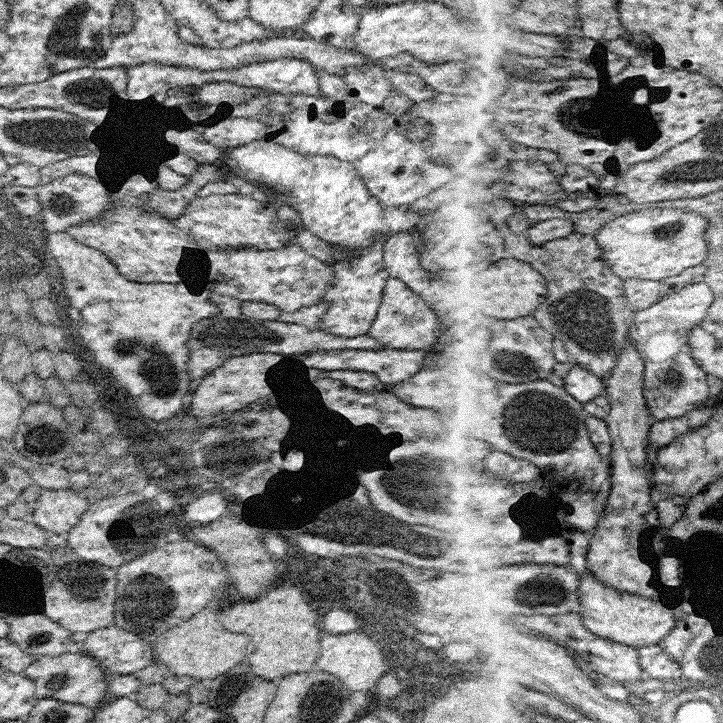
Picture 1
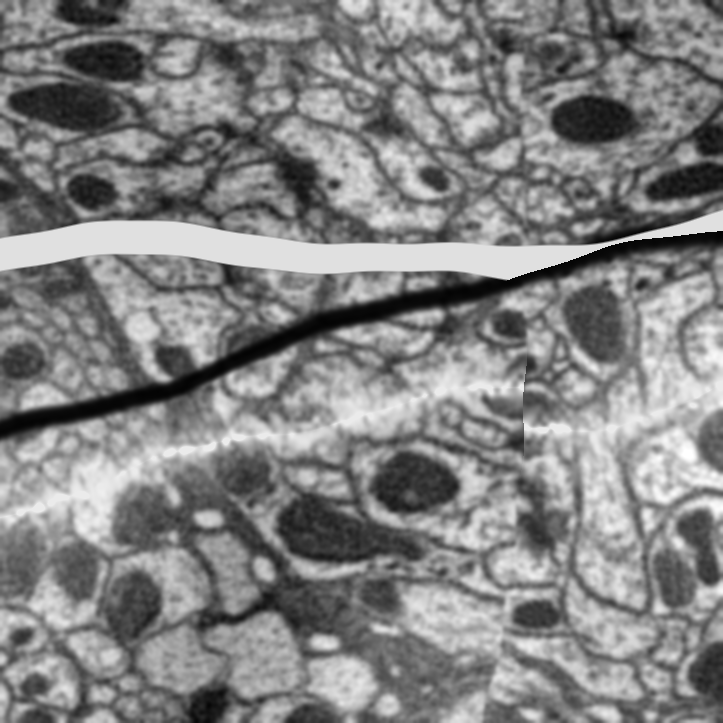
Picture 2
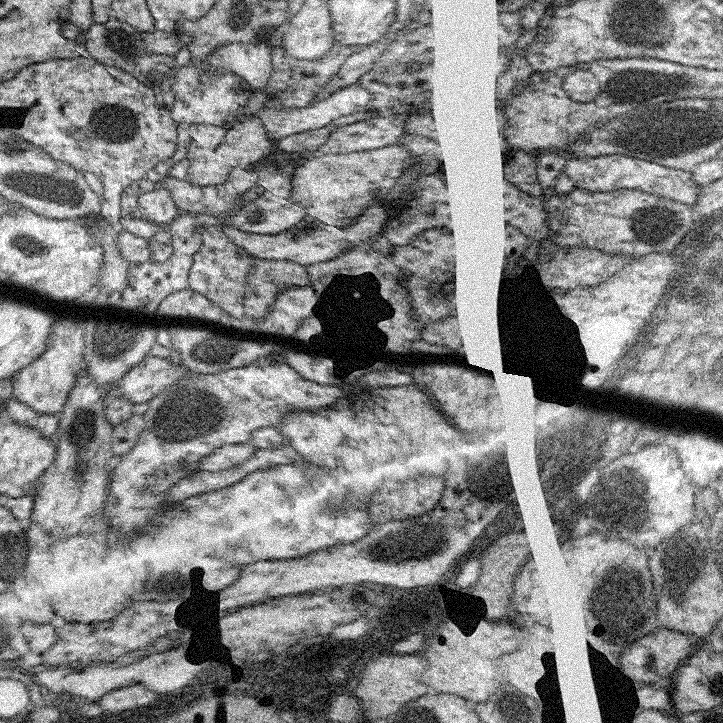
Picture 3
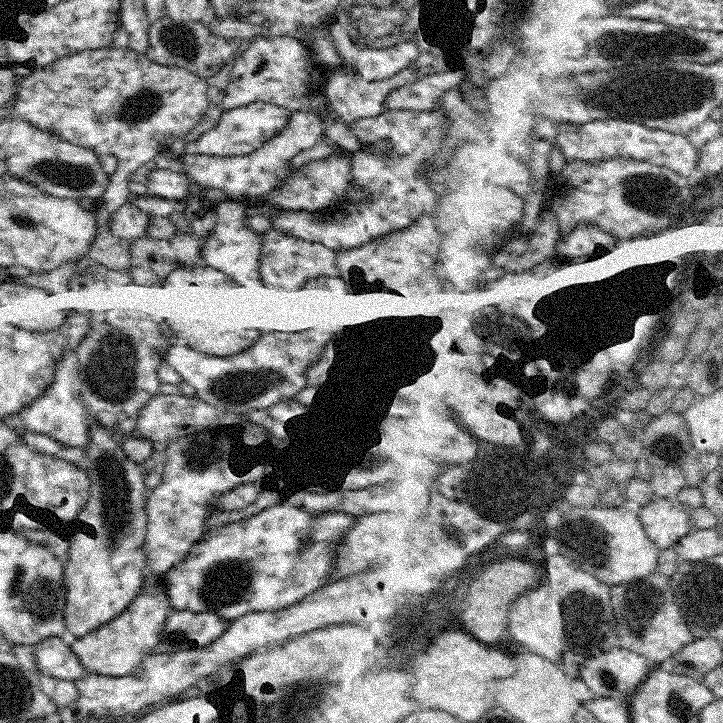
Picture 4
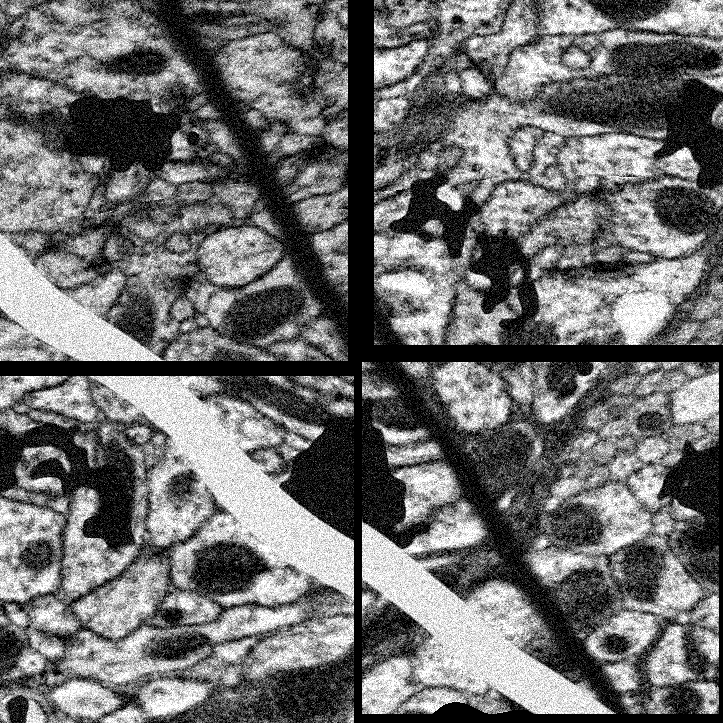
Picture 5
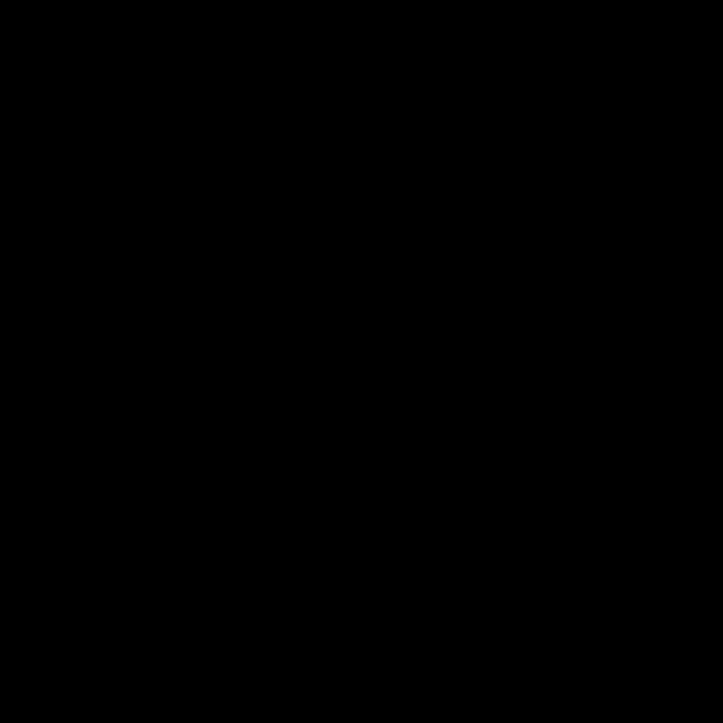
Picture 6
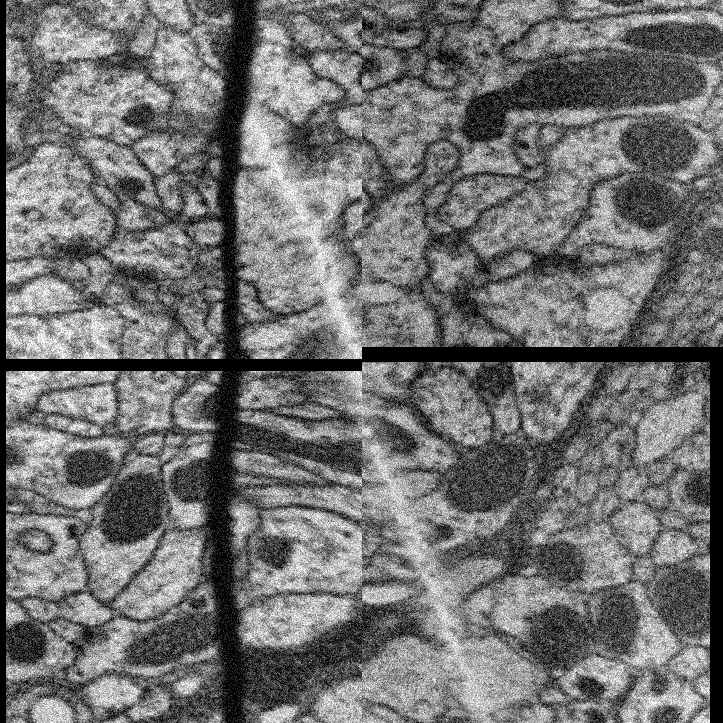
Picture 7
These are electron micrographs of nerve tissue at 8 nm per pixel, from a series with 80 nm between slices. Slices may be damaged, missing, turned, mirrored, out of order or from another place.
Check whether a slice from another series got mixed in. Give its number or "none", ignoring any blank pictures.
none

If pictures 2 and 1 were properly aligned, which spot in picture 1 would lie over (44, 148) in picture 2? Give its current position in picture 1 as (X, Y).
(26, 170)

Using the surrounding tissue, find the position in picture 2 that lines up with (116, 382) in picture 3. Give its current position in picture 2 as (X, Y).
(600, 389)

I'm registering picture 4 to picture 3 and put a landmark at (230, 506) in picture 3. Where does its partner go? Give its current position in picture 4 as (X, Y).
(245, 542)

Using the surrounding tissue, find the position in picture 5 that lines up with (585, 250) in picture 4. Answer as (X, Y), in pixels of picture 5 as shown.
(616, 259)

